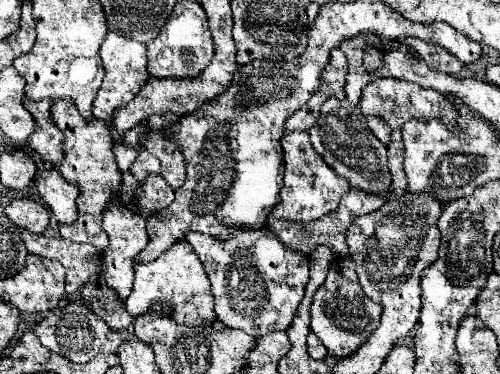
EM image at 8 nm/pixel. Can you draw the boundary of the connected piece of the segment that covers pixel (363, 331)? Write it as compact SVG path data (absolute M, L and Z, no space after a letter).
M338 256L330 266L324 284L316 290L312 298L310 330L318 336L318 340L326 346L326 350L332 356L346 358L378 328L380 312L382 306L372 302L368 296L364 296L352 264L352 256Z

